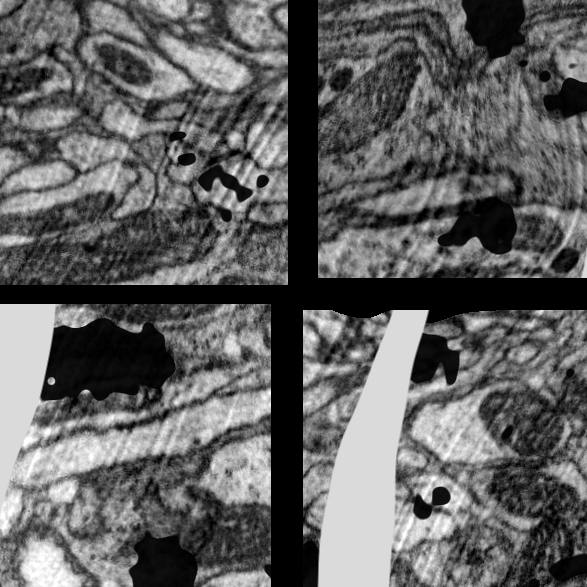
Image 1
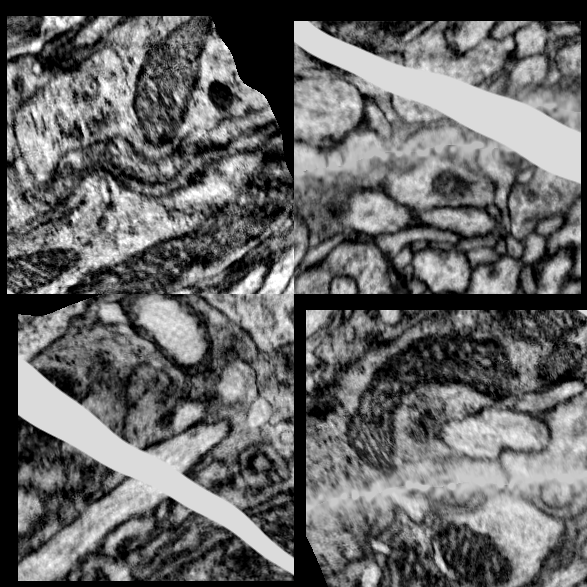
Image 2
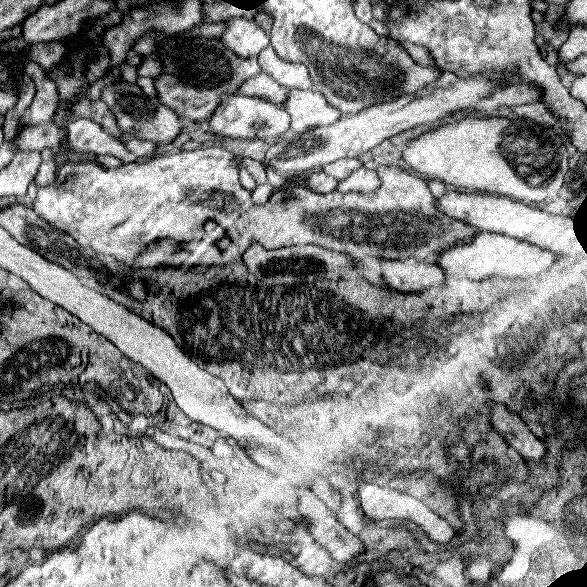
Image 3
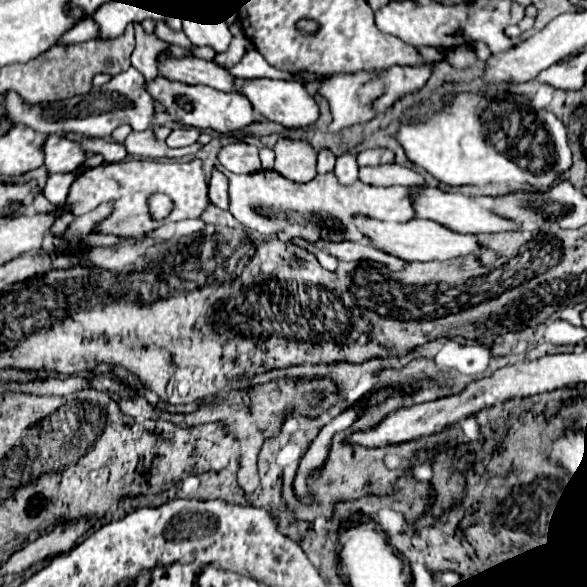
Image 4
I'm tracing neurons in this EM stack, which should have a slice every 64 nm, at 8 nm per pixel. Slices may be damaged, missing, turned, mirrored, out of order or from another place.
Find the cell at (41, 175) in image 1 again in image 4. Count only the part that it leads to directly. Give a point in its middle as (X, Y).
(25, 234)

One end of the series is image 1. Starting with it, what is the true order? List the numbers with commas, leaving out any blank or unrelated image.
1, 2, 4, 3

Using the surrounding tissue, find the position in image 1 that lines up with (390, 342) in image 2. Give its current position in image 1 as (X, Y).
(172, 334)

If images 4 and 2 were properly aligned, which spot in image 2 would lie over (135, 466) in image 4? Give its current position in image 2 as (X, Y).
(93, 73)

